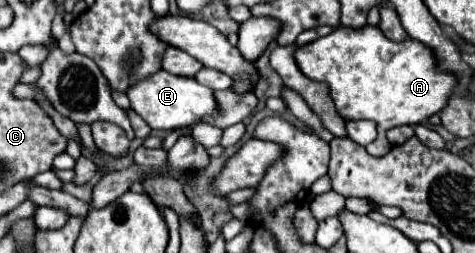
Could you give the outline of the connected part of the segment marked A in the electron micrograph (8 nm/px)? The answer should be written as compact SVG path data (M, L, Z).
M365 25L361 29L337 27L337 29L333 29L331 35L321 37L321 39L305 45L305 47L297 47L295 59L297 59L299 69L307 77L313 77L315 81L329 83L337 113L345 121L349 121L349 119L371 119L377 123L378 136L365 147L366 151L375 157L383 156L391 149L391 144L386 138L387 129L397 127L397 125L415 125L415 123L429 119L431 115L439 113L447 105L449 95L453 93L453 87L459 83L457 75L445 73L437 67L437 57L429 45L415 41L411 37L395 43L395 41L387 39L379 27L373 27L373 25Z

